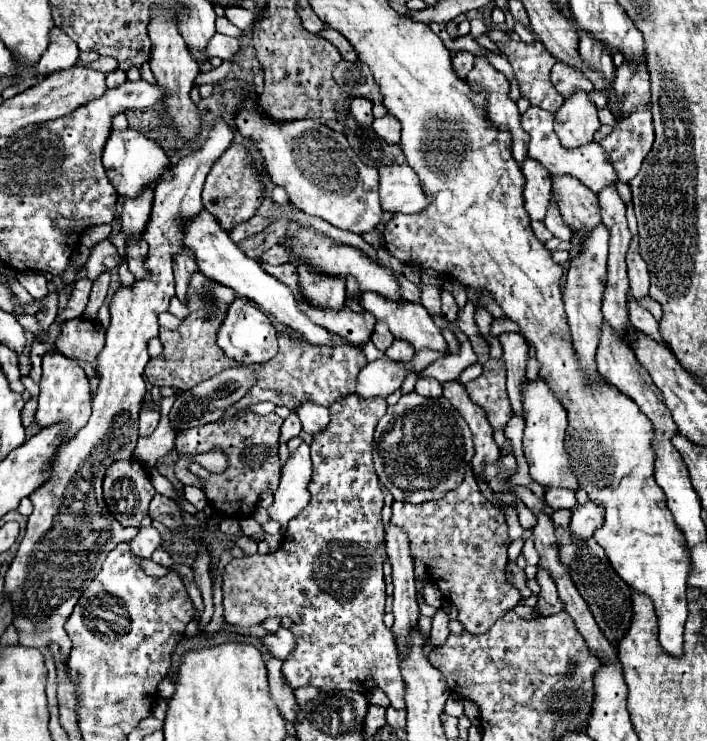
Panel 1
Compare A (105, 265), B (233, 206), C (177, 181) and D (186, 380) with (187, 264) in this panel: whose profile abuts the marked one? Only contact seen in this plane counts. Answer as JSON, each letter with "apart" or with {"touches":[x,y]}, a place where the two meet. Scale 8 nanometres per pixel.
{"A":"apart","B":"apart","C":{"touches":[173,273]},"D":{"touches":[188,286]}}

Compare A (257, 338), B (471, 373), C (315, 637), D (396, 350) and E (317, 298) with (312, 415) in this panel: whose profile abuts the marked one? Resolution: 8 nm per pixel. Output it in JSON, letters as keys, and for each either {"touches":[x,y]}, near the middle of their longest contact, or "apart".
{"A":"apart","B":"apart","C":{"touches":[327,423]},"D":"apart","E":"apart"}

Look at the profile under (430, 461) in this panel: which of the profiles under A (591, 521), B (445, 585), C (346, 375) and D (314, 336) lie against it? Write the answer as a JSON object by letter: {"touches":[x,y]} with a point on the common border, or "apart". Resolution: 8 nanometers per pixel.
{"A":"apart","B":{"touches":[435,499]},"C":"apart","D":"apart"}

